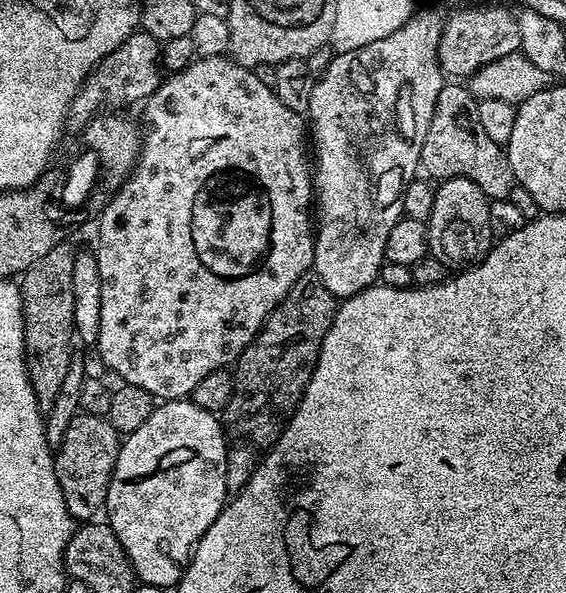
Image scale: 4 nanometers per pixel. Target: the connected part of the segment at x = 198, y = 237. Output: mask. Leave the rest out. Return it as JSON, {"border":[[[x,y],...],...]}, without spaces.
{"border":[[[220,56],[217,58],[200,58],[196,57],[195,62],[191,64],[191,70],[187,70],[184,74],[179,74],[178,78],[172,78],[163,90],[159,91],[157,100],[151,101],[149,124],[151,126],[151,134],[167,134],[167,138],[171,138],[171,142],[147,142],[146,154],[195,154],[195,158],[199,158],[199,150],[195,150],[195,146],[199,146],[199,130],[203,130],[203,170],[139,170],[135,174],[134,181],[126,186],[126,190],[115,198],[115,202],[111,203],[110,209],[107,209],[106,217],[103,218],[102,226],[102,247],[95,254],[95,259],[99,265],[99,275],[101,276],[101,324],[99,325],[99,340],[97,349],[103,357],[103,362],[112,370],[128,386],[136,386],[137,388],[145,388],[145,392],[149,392],[156,400],[183,400],[188,396],[194,395],[195,390],[201,384],[201,380],[205,380],[213,372],[230,367],[238,362],[239,357],[245,352],[245,348],[259,335],[259,329],[273,312],[273,308],[277,308],[277,304],[289,292],[289,288],[293,288],[293,284],[297,284],[299,277],[308,273],[312,269],[315,260],[315,234],[313,233],[313,170],[309,165],[309,138],[305,133],[305,122],[300,115],[294,110],[290,110],[283,101],[277,97],[274,89],[261,84],[254,69],[242,66],[241,63],[235,61],[230,56]]]}

